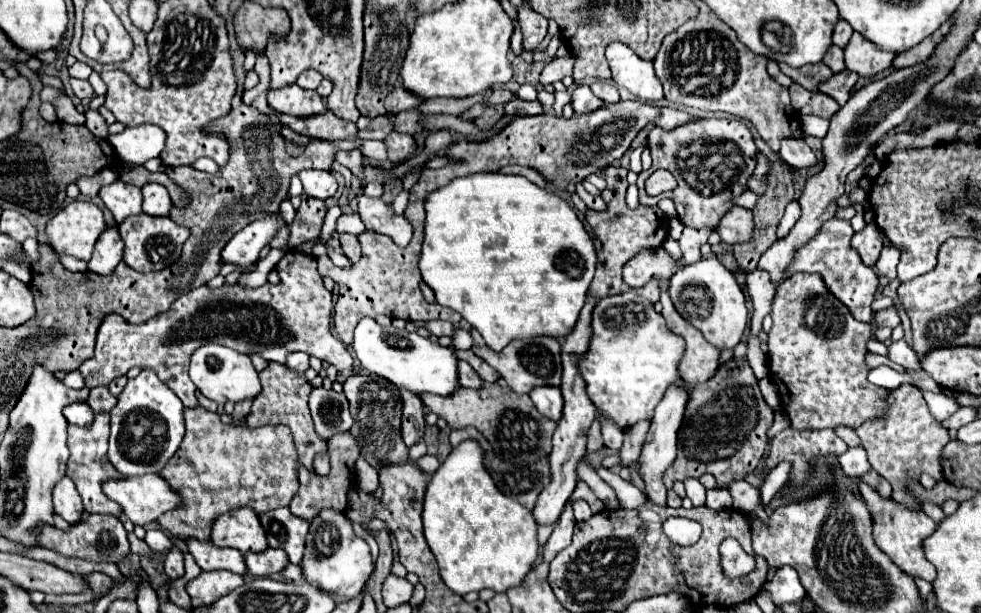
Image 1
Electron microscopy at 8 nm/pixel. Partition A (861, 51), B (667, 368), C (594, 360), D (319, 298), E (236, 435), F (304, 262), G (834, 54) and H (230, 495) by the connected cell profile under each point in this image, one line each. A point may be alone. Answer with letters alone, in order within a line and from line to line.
A
B C
D F
E H
G

